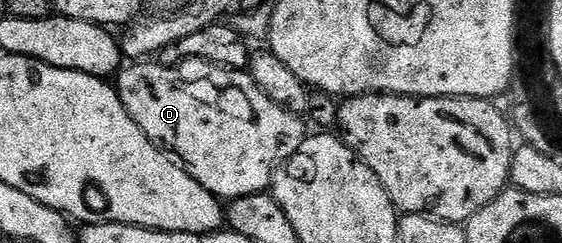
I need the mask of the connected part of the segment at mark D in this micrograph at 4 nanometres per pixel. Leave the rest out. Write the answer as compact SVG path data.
M142 60L137 64L130 64L130 67L128 66L129 65L119 69L116 75L116 89L120 100L124 104L124 108L128 112L128 116L132 116L132 120L136 120L136 124L144 132L144 136L148 136L148 140L152 140L155 146L161 148L163 151L172 152L173 157L177 159L181 165L185 166L187 172L189 172L200 185L204 188L208 188L208 192L212 192L219 200L229 200L239 198L240 196L252 196L253 194L263 193L263 191L271 185L275 167L278 166L284 154L282 149L284 149L285 146L290 146L288 148L297 147L304 138L304 133L302 133L303 119L299 117L299 115L293 114L292 111L286 109L285 106L273 102L272 99L255 84L249 73L240 70L227 70L224 66L213 66L210 62L199 62L197 60L187 60L176 67L159 66L157 61L154 60Z

